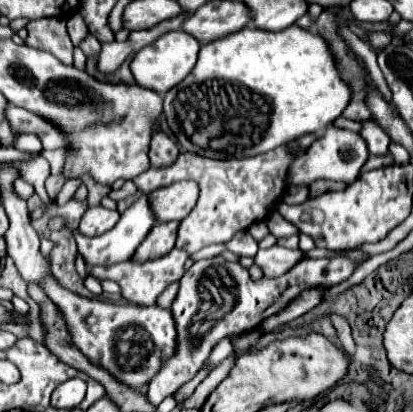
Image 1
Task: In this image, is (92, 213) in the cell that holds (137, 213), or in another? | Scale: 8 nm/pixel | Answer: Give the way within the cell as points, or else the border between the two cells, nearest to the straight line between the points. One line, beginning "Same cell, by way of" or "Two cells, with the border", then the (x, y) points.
Two cells, with the border (77, 231), (87, 237), (98, 237), (113, 229), (119, 222), (120, 215)

